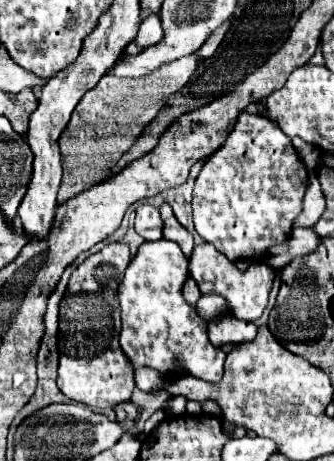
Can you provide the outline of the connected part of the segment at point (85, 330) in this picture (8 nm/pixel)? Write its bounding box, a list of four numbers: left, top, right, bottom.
[57,242,135,410]

